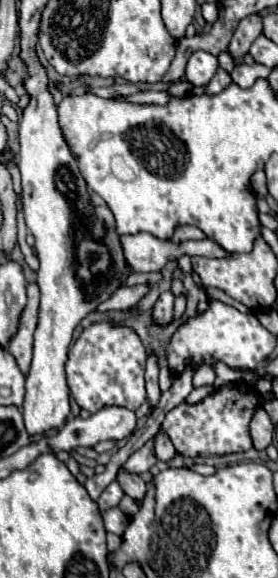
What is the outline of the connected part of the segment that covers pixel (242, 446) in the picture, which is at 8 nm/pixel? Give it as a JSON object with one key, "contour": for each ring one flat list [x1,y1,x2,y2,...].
{"contour":[[239,383,231,389,221,389,205,397,199,405,181,403,165,415,163,429,171,437,175,449,183,457,217,457,237,451,251,449,249,421,253,411,261,405,261,397,255,393,253,385]]}

